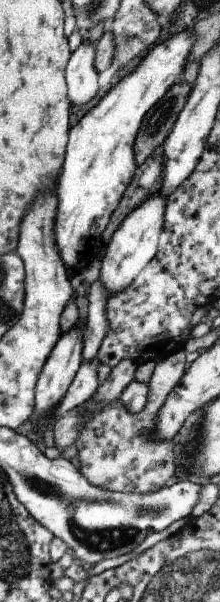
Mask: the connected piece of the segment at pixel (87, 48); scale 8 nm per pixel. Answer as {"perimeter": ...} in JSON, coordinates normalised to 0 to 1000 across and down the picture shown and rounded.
{"perimeter":[[[364,70],[332,81],[295,108],[305,161],[332,174],[382,174],[445,151],[436,118],[423,110],[432,70]]]}

